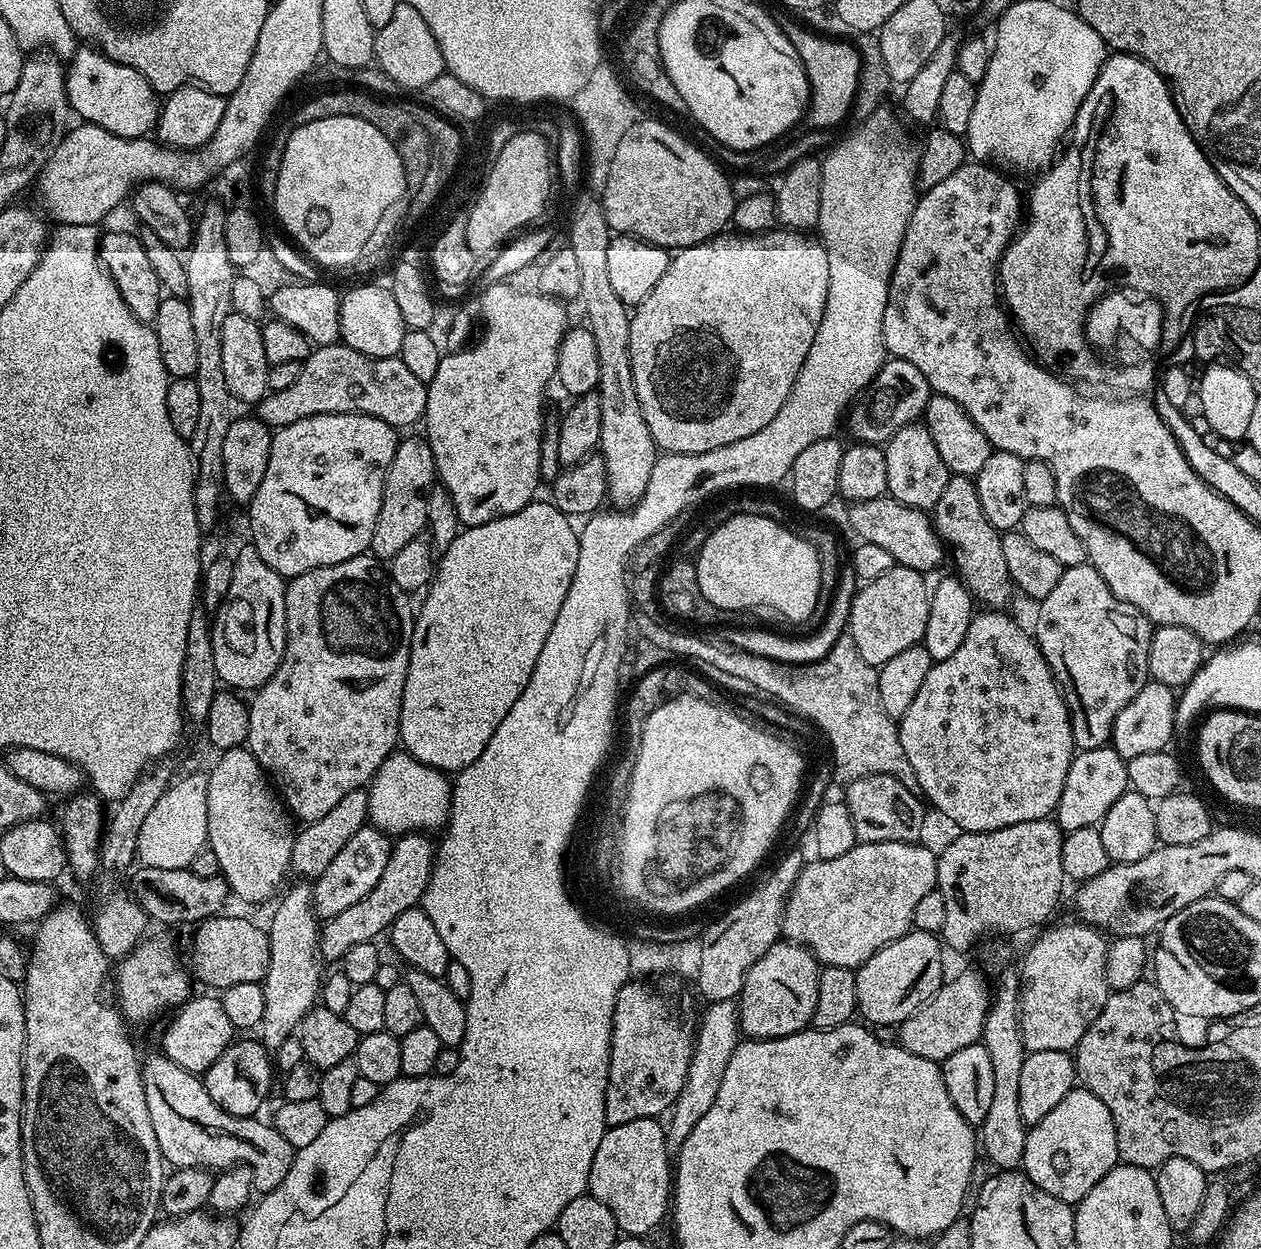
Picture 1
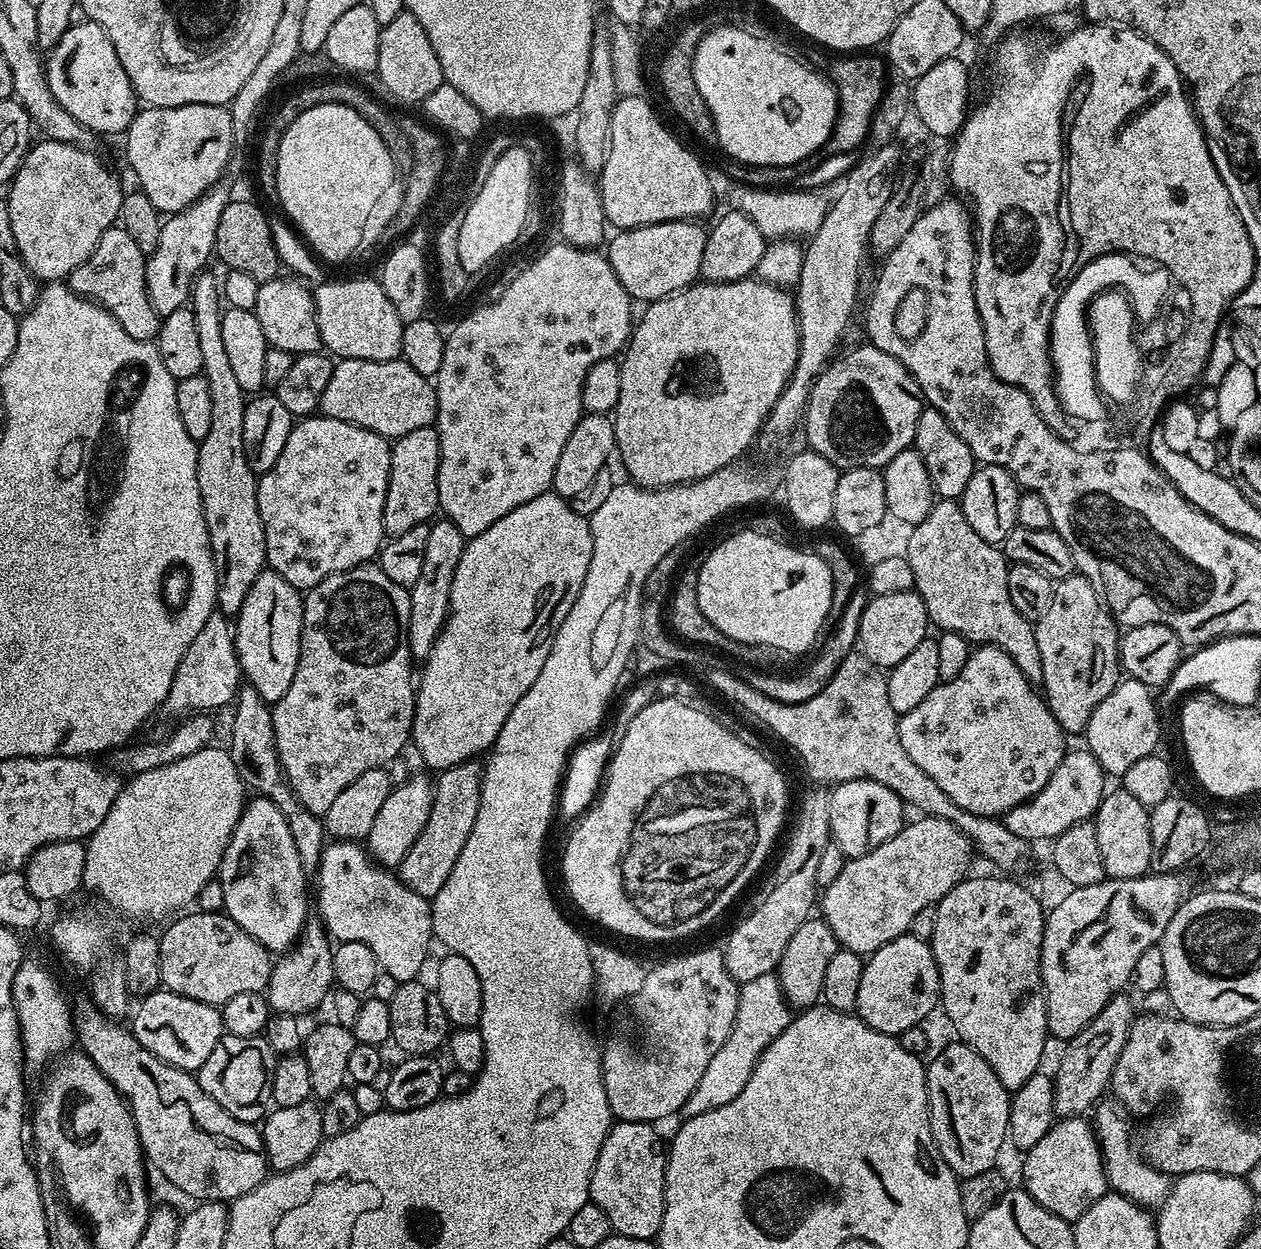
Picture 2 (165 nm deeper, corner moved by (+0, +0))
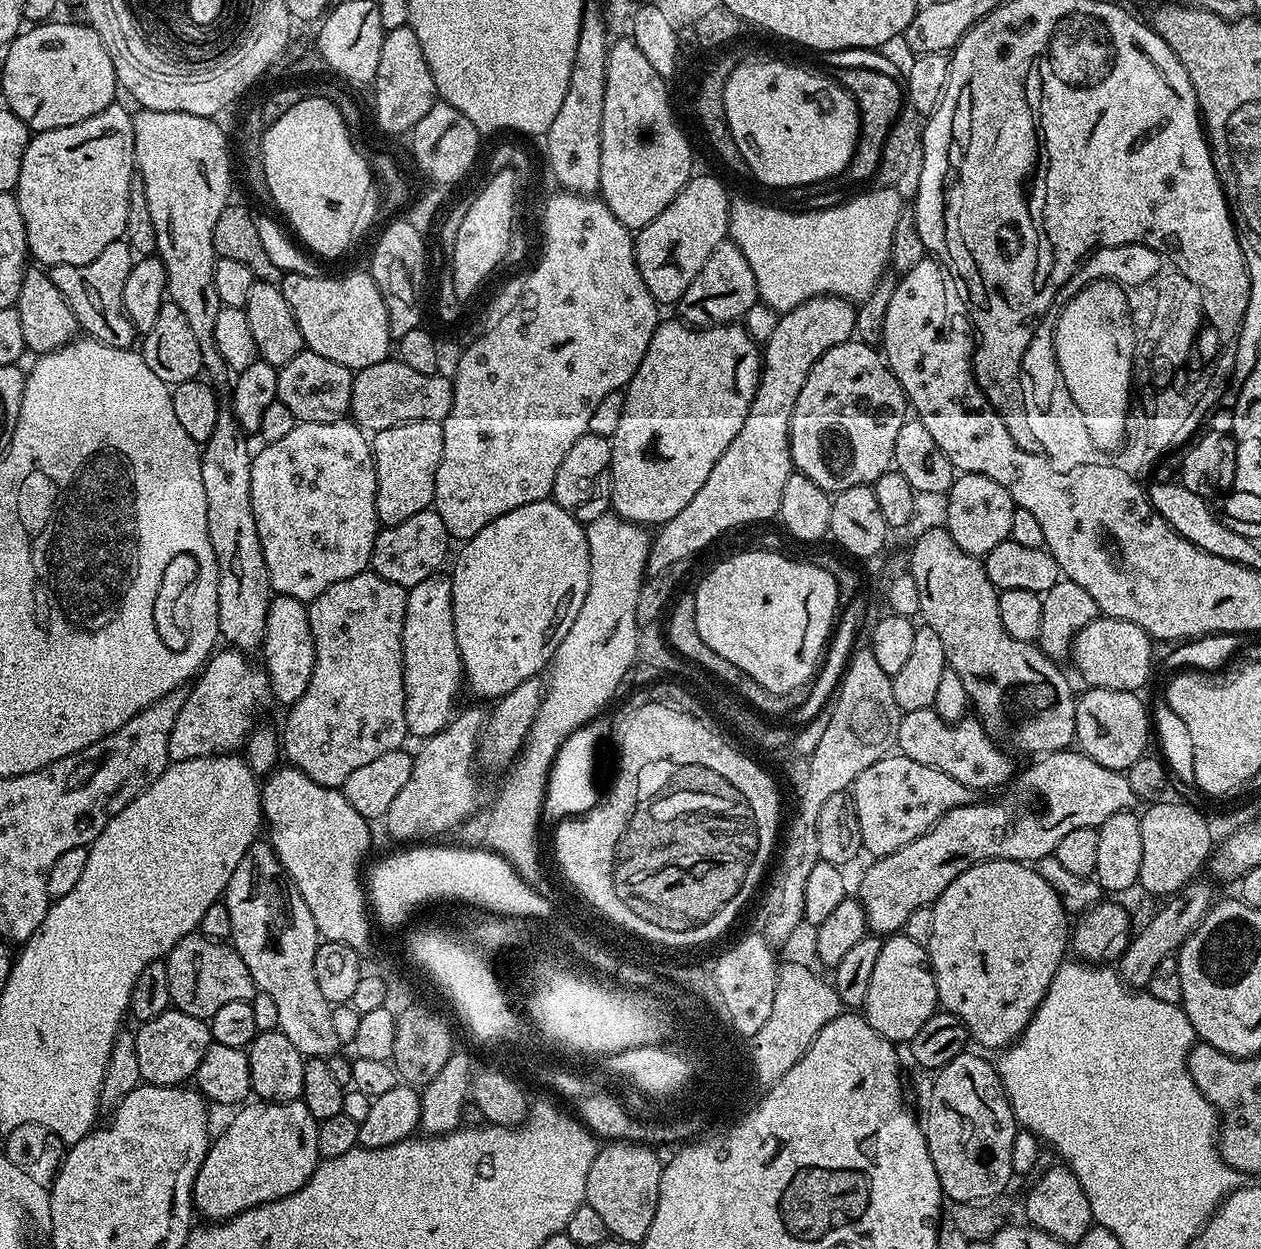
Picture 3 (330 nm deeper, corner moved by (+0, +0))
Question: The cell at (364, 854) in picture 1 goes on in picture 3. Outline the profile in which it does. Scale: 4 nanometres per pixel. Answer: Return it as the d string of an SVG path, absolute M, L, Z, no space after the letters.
M468 708L462 712L453 715L450 723L441 732L427 737L421 743L424 745L421 746L420 753L415 753L410 770L410 782L402 786L394 802L390 802L390 810L382 818L382 824L388 827L388 832L394 839L406 840L402 842L420 842L425 838L434 838L438 832L448 832L455 824L460 824L467 816L475 814L476 807L480 804L480 788L476 785L477 769L474 767L474 761L478 737L484 727L486 716L483 711L480 713L476 708Z

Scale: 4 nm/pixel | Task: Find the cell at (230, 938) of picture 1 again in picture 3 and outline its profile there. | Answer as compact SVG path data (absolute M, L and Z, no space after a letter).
M203 934L183 936L166 957L166 974L170 978L171 1007L199 1020L208 1020L214 1010L226 1002L251 1000L258 989L246 962L231 943L211 940Z

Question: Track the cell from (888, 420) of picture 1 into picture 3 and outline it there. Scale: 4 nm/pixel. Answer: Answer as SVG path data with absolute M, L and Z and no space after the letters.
M856 338L846 341L844 344L838 344L826 350L818 358L818 362L814 362L814 366L806 378L806 386L802 386L802 394L798 394L798 402L794 402L794 414L790 422L790 450L792 451L795 471L801 472L806 478L810 478L810 482L814 482L823 492L829 494L850 490L850 486L858 486L859 484L875 485L876 480L882 478L882 474L886 474L893 467L894 442L898 442L898 430L902 430L902 426L905 420L909 419L909 416L908 397L904 395L902 386L894 378L894 374L888 368L883 355L873 345L863 343Z

